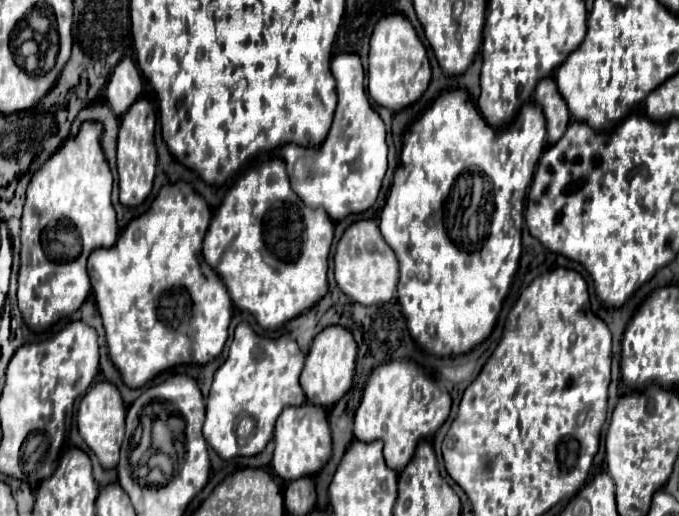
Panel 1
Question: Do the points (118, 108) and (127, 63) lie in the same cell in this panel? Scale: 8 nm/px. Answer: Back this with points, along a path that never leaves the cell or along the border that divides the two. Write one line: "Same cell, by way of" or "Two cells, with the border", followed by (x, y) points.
Same cell, by way of (122, 86)

